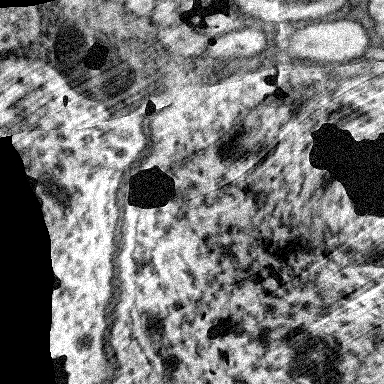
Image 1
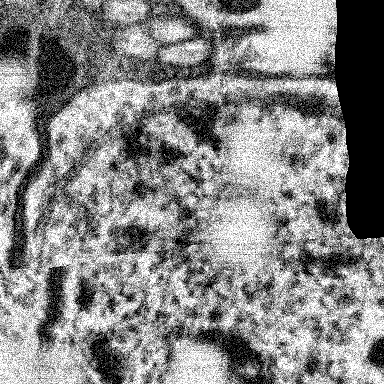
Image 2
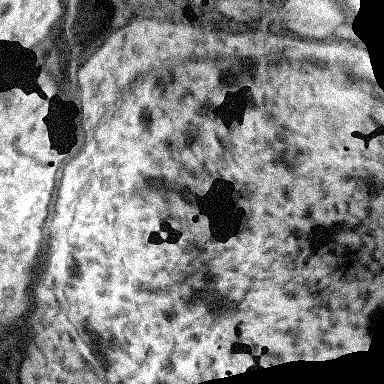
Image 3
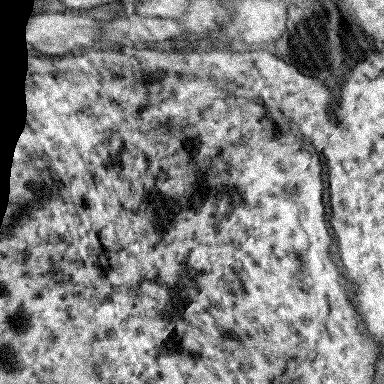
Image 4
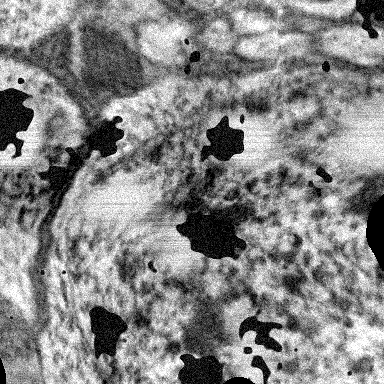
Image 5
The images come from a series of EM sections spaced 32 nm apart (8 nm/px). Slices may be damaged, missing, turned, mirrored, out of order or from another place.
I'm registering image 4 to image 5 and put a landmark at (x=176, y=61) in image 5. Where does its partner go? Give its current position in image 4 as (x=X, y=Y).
(x=252, y=37)

